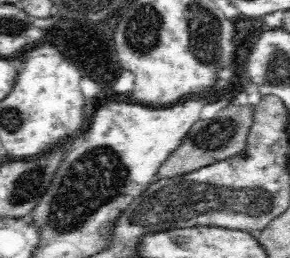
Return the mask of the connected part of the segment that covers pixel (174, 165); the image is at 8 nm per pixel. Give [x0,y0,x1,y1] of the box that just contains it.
[155,103,252,180]

